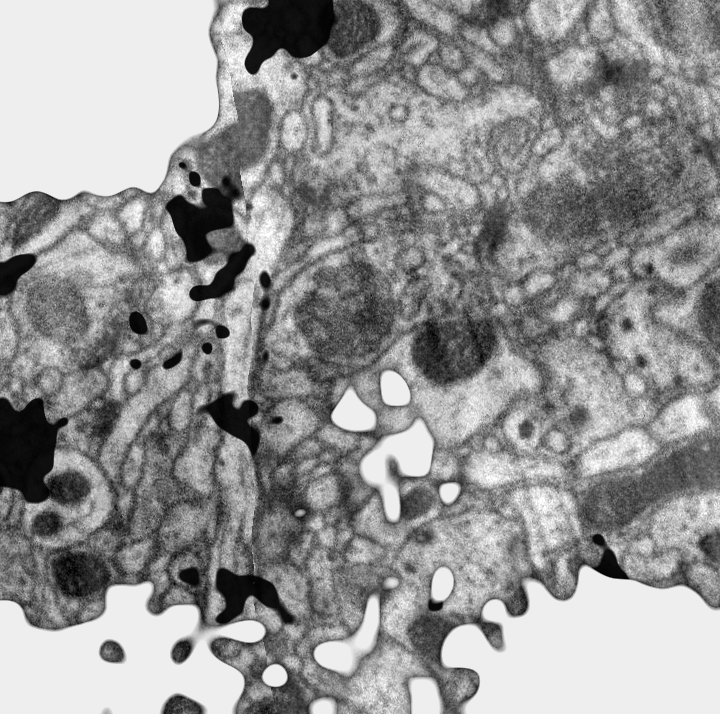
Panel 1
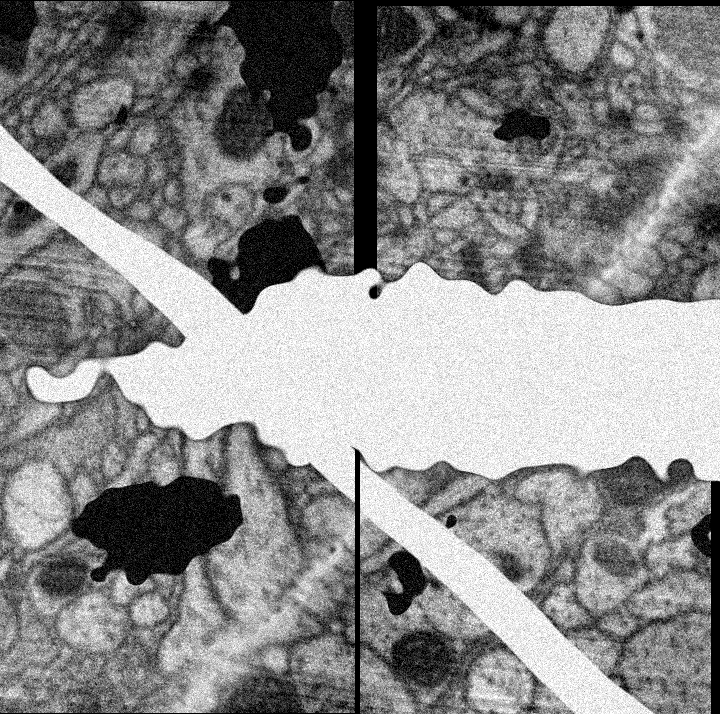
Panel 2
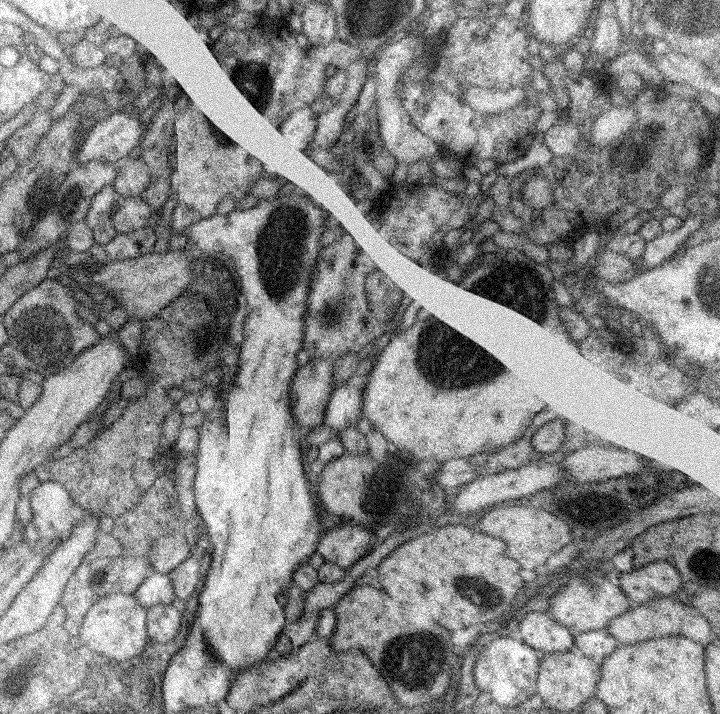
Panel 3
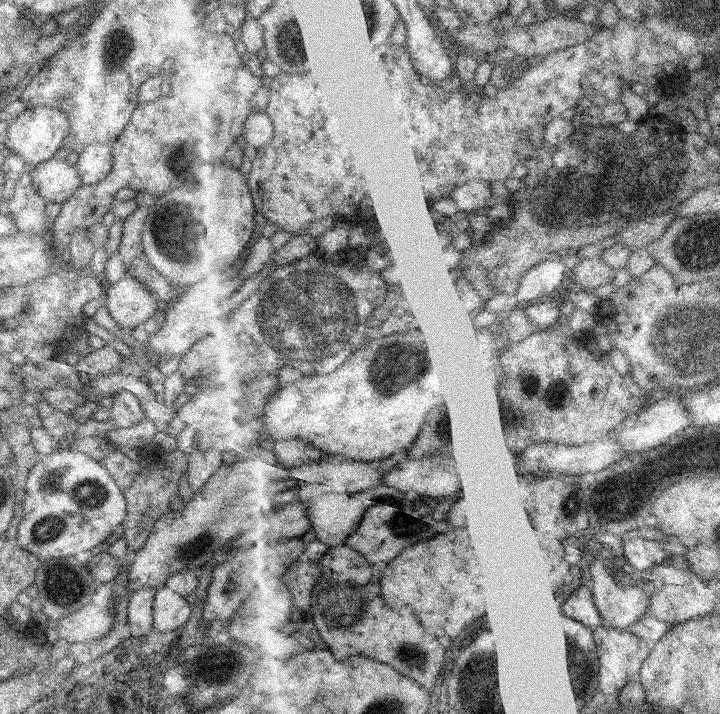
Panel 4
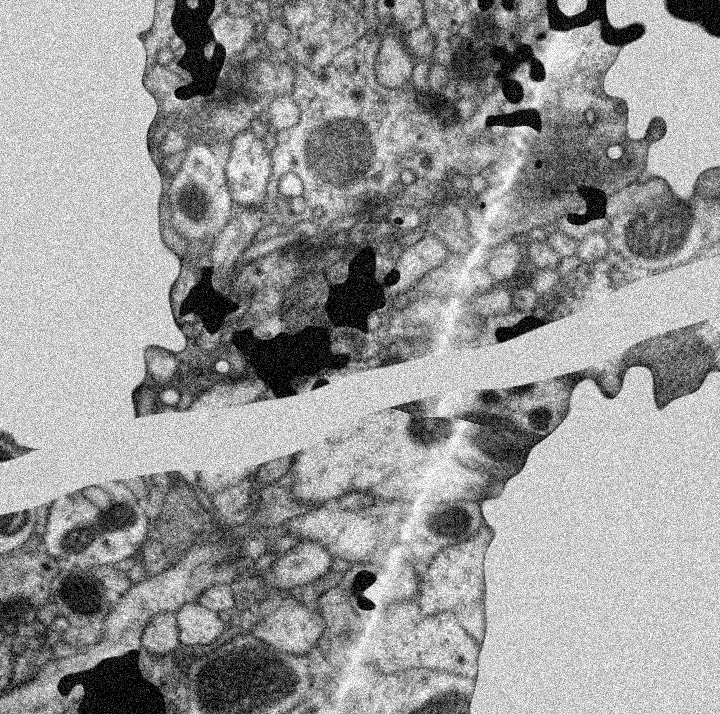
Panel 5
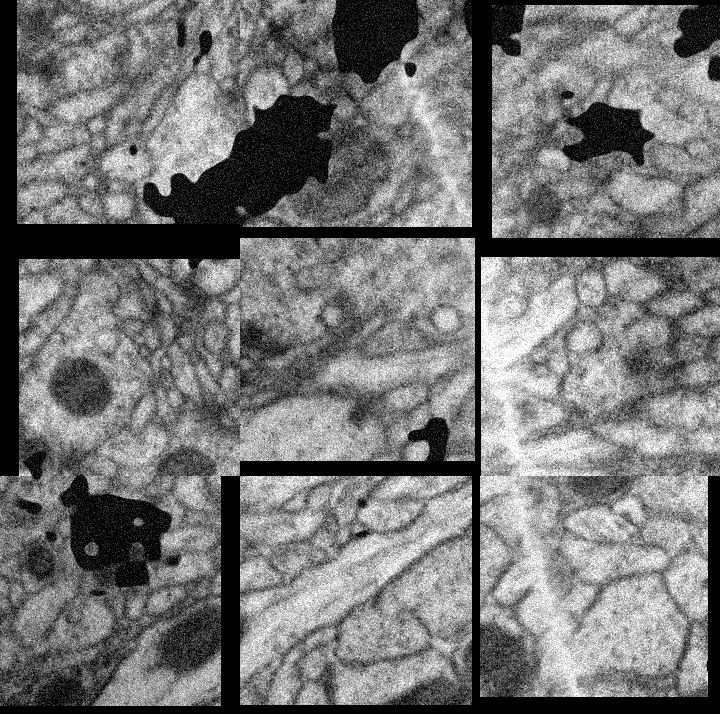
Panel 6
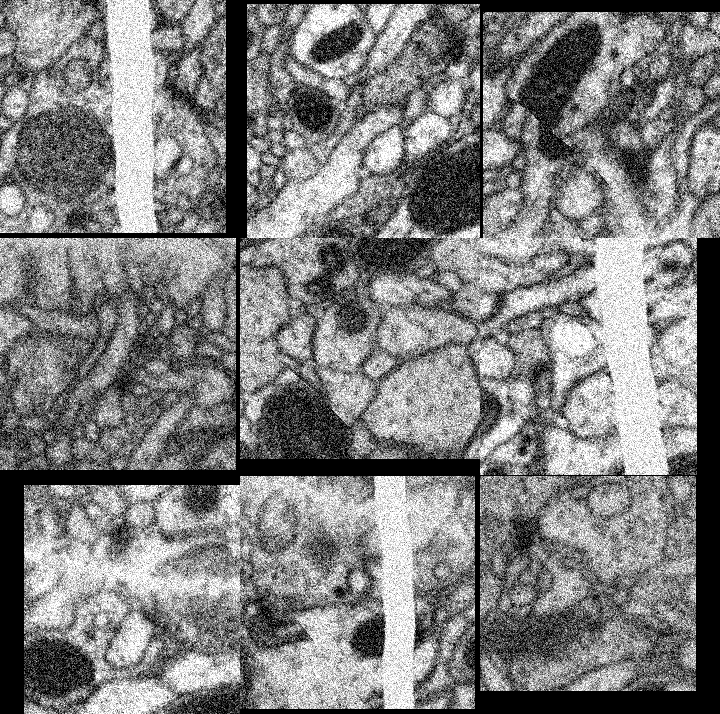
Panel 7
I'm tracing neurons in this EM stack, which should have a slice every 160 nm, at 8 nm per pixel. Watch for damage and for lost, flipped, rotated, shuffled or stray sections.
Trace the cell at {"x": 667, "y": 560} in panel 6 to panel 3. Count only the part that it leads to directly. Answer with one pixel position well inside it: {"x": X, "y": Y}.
{"x": 661, "y": 618}

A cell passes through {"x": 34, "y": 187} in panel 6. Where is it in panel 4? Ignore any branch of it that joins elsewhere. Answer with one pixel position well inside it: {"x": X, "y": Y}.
{"x": 57, "y": 181}

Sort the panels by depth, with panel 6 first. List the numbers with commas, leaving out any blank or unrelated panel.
6, 7, 5, 4, 1, 2, 3

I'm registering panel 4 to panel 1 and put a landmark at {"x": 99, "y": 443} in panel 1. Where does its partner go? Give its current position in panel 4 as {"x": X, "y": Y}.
{"x": 97, "y": 449}

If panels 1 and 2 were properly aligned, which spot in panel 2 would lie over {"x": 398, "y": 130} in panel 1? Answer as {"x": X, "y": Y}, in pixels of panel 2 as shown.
{"x": 427, "y": 137}

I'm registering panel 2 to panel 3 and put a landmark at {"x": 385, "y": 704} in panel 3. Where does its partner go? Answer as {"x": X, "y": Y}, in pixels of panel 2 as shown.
{"x": 393, "y": 703}

